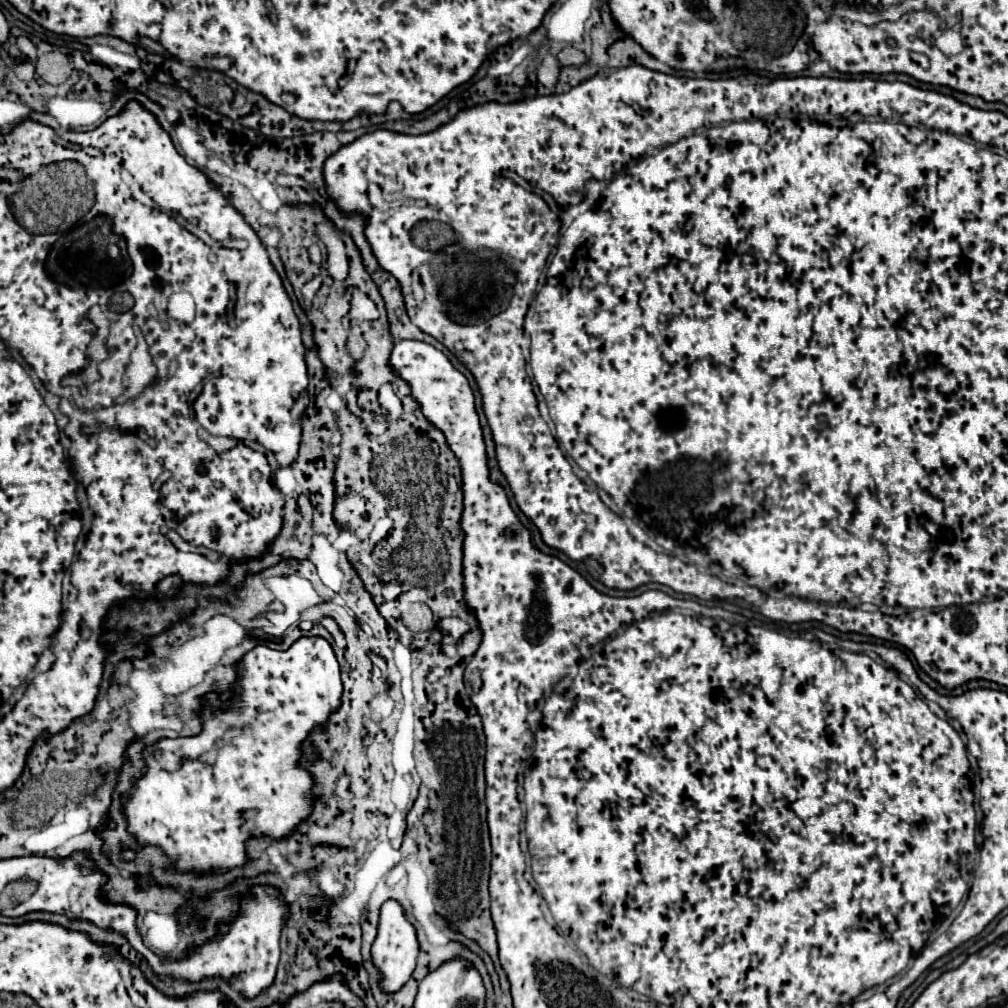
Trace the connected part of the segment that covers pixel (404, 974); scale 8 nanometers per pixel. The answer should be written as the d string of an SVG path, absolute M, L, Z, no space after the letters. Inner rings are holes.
M386 900L380 908L380 922L378 922L378 934L372 944L372 960L382 972L382 982L380 986L386 992L396 992L400 990L412 976L416 968L416 958L418 958L418 938L416 938L416 928L408 922L406 912L398 900Z

